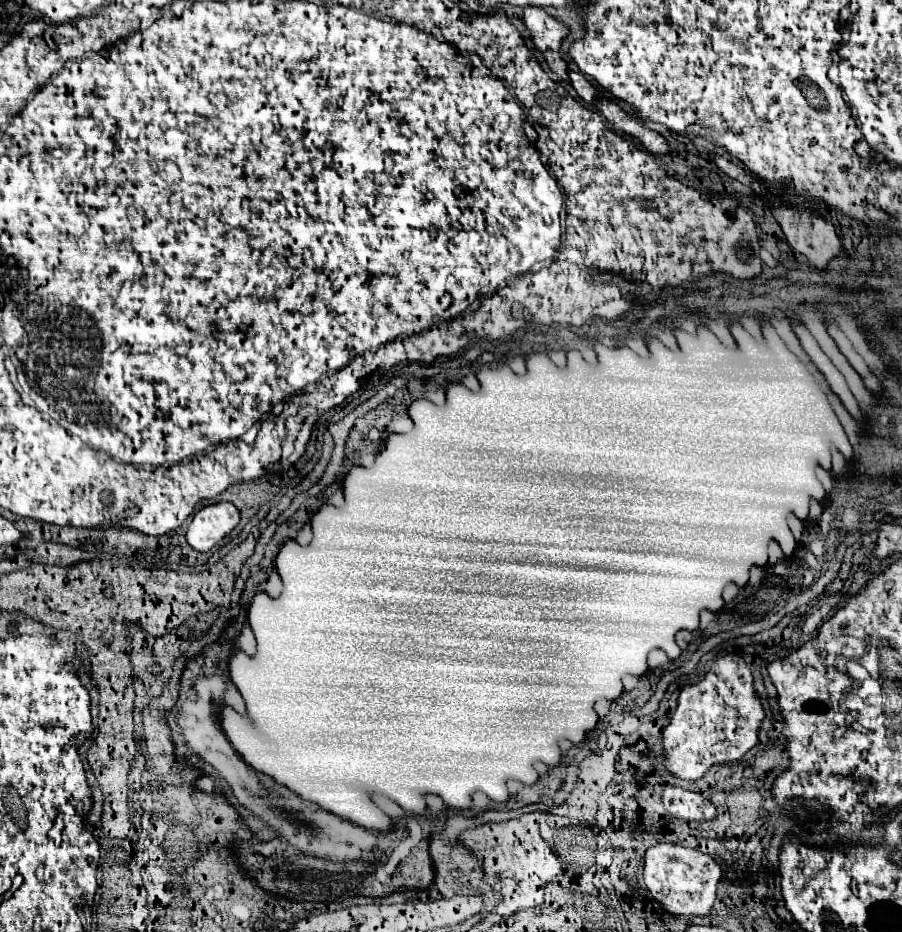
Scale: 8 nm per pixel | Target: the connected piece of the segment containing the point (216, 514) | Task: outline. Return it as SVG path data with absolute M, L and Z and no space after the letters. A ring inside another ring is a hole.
M230 502L208 504L198 510L188 526L186 540L198 552L212 550L240 522L240 512Z

